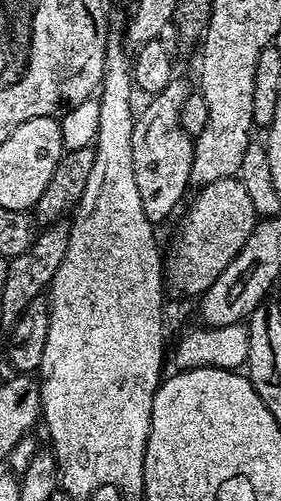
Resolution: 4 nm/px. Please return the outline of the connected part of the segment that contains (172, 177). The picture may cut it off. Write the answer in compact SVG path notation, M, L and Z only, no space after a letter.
M179 77L171 79L164 90L155 94L146 108L137 112L132 133L132 165L136 173L136 189L140 189L140 197L144 205L144 213L151 221L166 219L178 207L182 198L185 200L186 187L191 186L192 157L194 156L194 139L185 131L181 123L181 109L192 92L192 87Z

